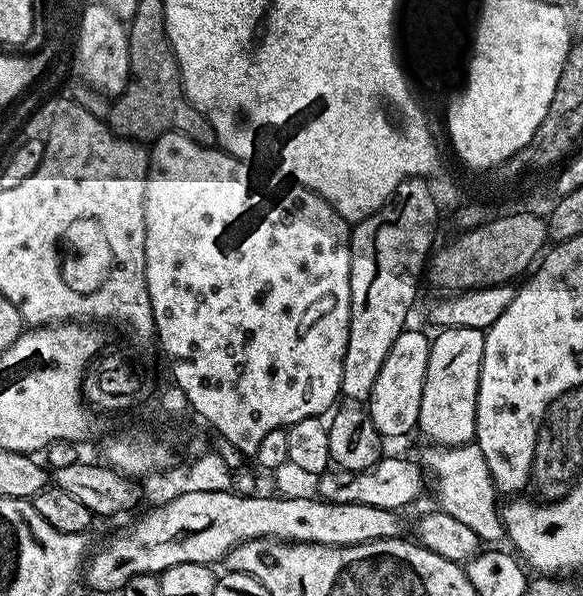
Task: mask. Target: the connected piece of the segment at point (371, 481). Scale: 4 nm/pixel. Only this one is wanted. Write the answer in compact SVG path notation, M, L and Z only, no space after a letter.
M382 456L370 469L352 473L346 469L330 468L316 478L316 496L322 501L335 503L355 503L356 505L370 505L380 509L401 511L404 505L409 505L421 493L425 481L421 478L423 469L413 461L404 461L401 457Z

